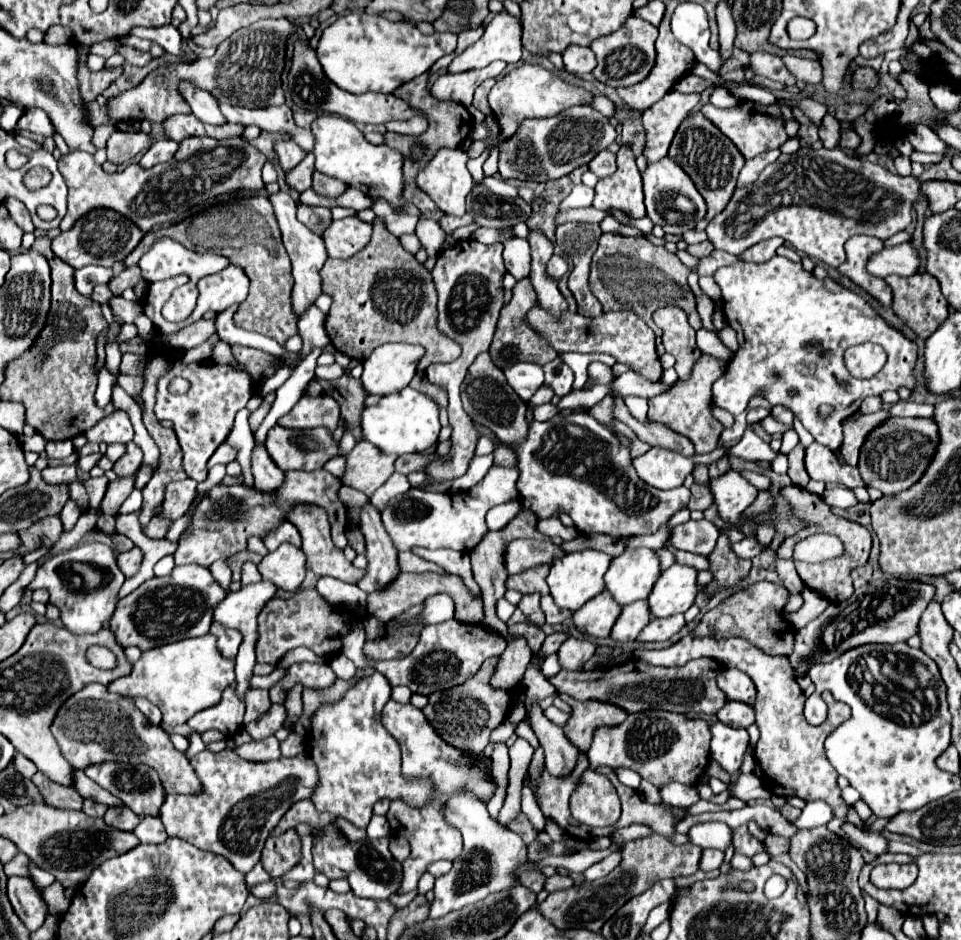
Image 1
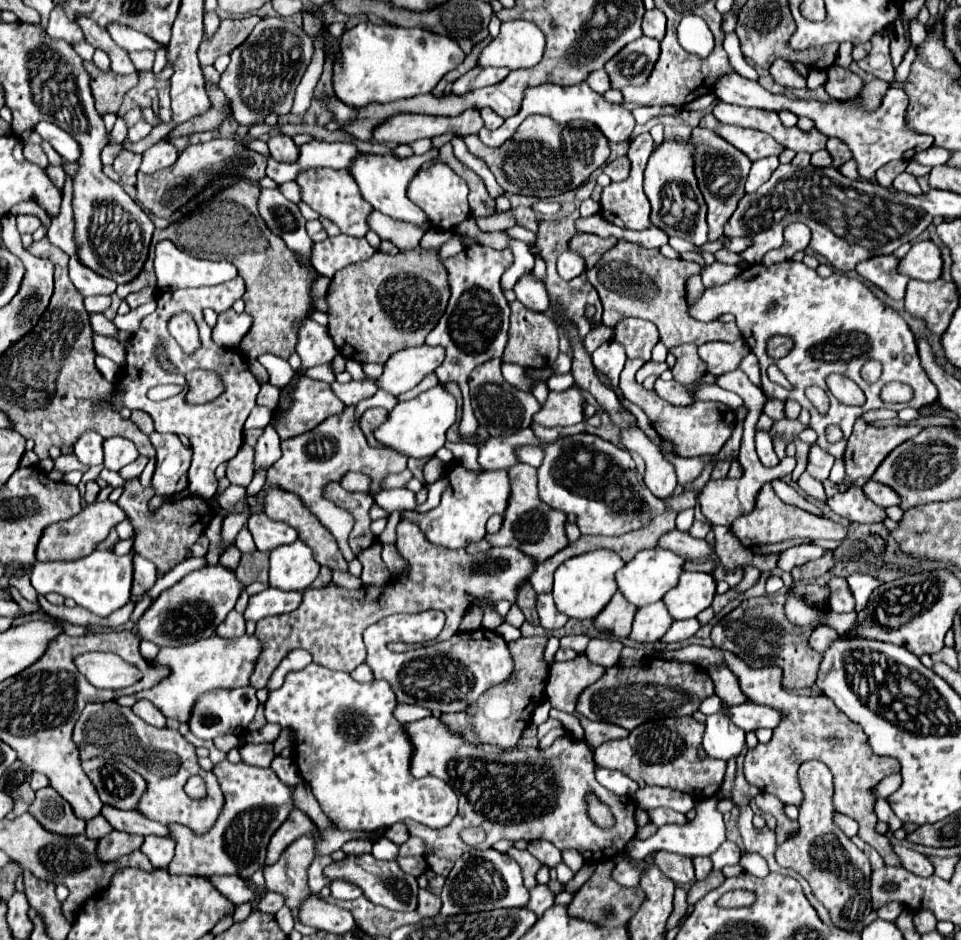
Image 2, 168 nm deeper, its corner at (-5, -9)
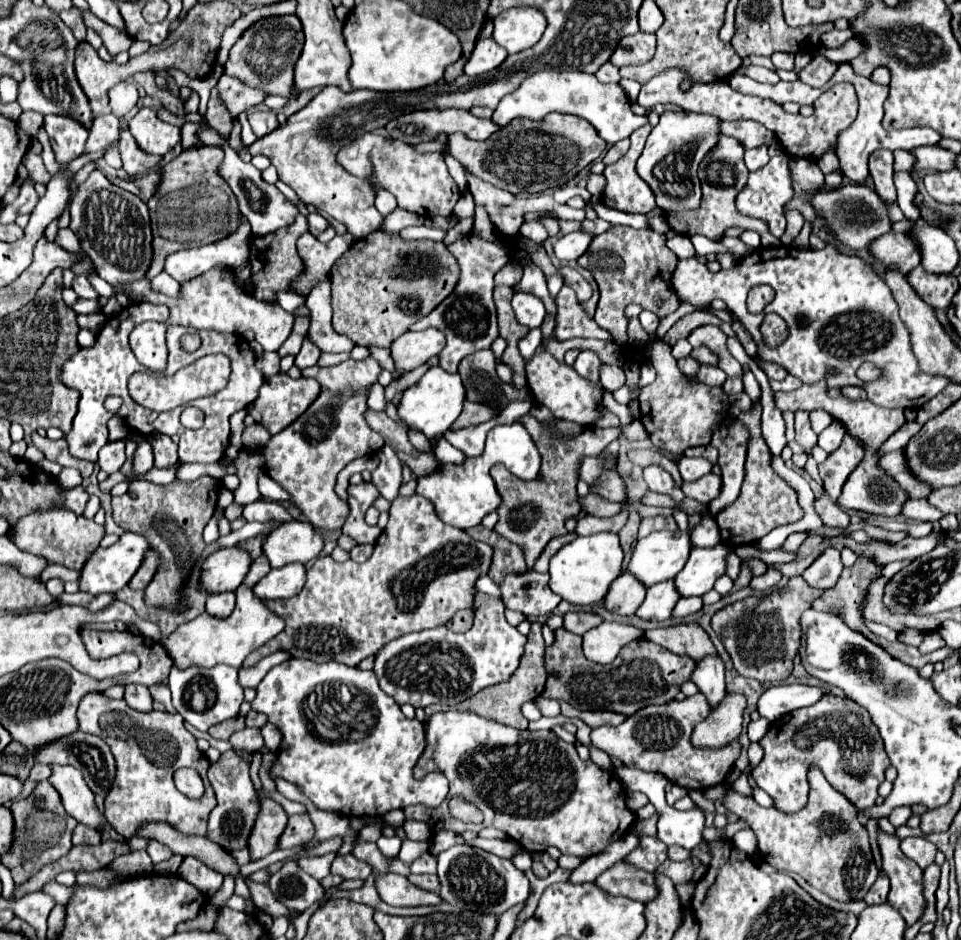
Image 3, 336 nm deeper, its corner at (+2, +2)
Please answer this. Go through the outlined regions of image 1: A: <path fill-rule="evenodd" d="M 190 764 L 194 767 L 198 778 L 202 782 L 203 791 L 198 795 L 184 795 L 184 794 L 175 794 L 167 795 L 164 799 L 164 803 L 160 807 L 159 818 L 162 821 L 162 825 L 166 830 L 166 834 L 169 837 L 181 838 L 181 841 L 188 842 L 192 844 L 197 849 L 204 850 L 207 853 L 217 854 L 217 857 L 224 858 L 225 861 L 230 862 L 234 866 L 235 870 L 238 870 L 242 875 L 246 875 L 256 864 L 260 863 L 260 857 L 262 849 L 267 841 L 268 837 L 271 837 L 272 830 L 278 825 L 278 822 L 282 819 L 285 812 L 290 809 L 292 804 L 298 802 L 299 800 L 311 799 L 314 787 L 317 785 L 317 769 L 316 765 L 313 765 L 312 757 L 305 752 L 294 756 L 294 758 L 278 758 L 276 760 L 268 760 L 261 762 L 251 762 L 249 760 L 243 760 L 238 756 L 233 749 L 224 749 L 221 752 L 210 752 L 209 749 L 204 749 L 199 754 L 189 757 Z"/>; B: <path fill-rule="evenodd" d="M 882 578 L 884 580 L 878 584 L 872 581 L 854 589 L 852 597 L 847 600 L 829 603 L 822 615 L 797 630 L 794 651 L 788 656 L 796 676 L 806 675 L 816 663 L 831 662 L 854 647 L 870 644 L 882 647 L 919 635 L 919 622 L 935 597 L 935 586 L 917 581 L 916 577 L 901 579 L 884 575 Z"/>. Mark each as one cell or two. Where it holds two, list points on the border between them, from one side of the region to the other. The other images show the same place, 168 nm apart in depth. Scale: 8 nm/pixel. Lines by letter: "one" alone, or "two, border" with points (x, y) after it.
A: one
B: one

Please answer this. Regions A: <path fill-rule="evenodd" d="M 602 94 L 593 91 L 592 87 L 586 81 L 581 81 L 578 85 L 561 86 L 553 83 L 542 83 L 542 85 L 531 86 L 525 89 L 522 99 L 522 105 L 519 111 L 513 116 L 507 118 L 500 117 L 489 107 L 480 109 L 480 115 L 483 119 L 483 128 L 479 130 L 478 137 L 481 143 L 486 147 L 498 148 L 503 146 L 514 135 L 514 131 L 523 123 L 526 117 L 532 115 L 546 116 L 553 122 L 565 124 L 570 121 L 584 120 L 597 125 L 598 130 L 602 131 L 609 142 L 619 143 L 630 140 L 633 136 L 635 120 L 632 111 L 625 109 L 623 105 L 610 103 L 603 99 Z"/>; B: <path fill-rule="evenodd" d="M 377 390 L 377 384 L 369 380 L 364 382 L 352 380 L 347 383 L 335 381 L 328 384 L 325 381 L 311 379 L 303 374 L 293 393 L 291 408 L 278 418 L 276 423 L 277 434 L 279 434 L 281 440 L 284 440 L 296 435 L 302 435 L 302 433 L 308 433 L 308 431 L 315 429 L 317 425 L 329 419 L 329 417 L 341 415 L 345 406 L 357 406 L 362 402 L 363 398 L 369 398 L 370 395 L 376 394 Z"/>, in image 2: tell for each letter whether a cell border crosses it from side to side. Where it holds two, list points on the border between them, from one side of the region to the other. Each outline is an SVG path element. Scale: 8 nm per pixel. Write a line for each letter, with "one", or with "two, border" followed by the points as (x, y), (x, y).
A: two, border (505, 118), (493, 130), (483, 126)
B: two, border (330, 384), (332, 392), (345, 405)

